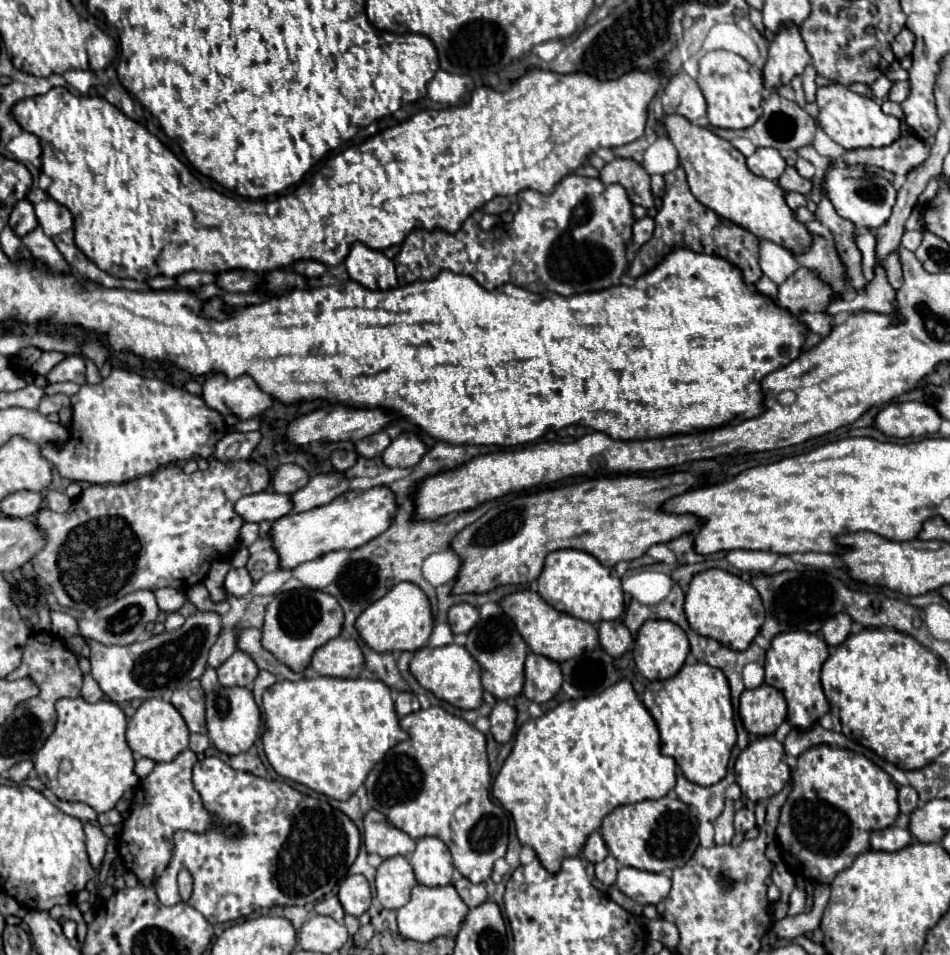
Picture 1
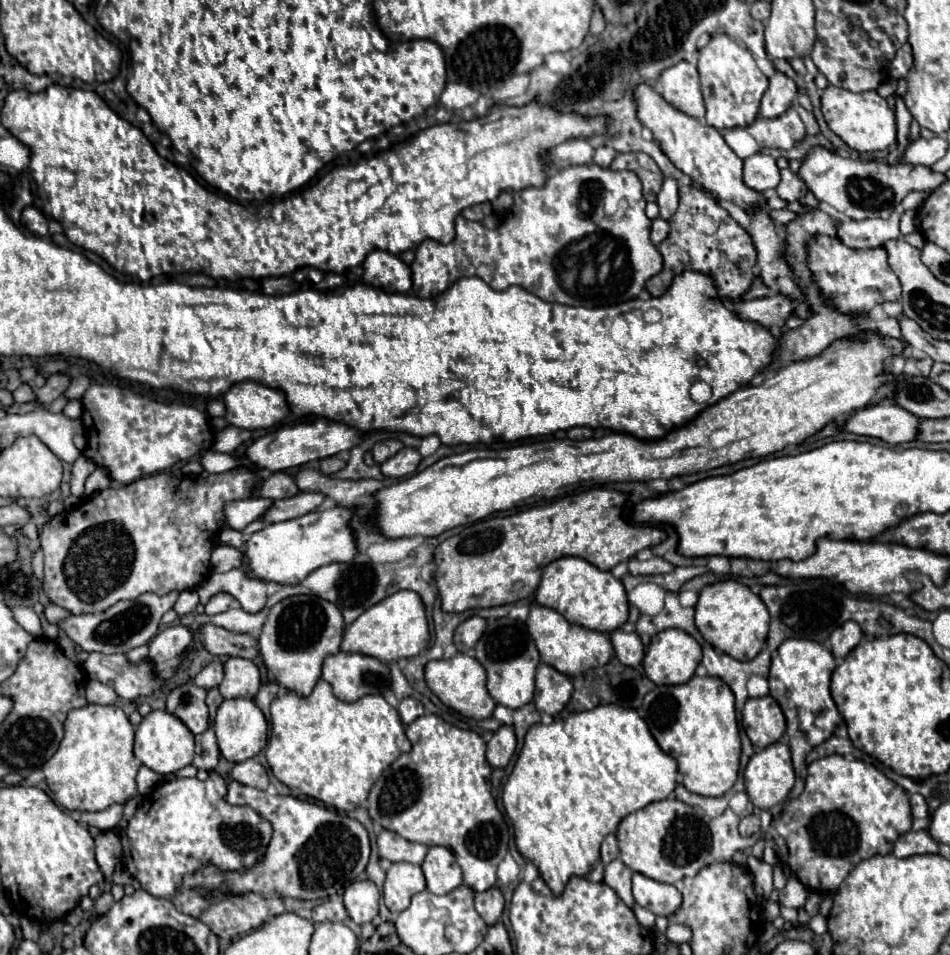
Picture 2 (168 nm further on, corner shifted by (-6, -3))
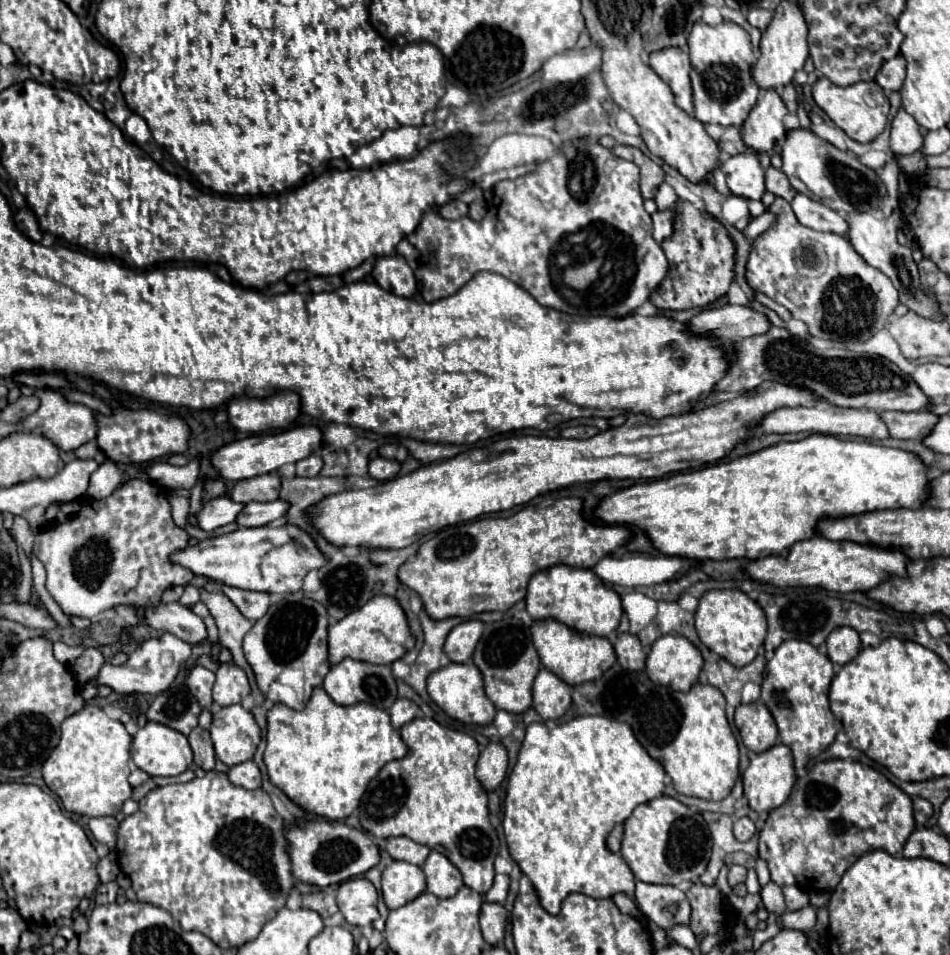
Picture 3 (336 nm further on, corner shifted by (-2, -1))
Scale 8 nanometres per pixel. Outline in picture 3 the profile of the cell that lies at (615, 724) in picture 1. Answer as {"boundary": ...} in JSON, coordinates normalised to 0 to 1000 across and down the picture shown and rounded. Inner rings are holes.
{"boundary":[[[607,750],[584,762],[576,762],[574,756],[555,760],[544,800],[534,817],[529,869],[538,898],[561,924],[569,949],[578,957],[586,957],[591,942],[601,934],[620,936],[624,940],[643,940],[649,934],[658,934],[666,940],[668,917],[654,896],[639,890],[637,877],[647,863],[664,854],[668,844],[696,834],[700,825],[698,817],[700,806],[696,798],[681,790],[658,756],[639,750]]]}

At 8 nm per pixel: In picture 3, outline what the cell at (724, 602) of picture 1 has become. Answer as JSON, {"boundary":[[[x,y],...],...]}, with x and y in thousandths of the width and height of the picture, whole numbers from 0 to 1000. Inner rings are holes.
{"boundary":[[[746,618],[736,626],[736,637],[732,641],[732,658],[738,672],[755,683],[759,689],[767,691],[772,697],[780,699],[788,695],[807,664],[807,649],[803,637],[791,628],[784,620],[772,618]]]}

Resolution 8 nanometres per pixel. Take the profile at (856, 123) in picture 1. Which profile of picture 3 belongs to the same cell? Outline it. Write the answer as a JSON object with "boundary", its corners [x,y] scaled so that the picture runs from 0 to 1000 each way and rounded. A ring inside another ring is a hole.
{"boundary":[[[864,80],[856,90],[856,105],[896,147],[904,151],[919,149],[932,136],[936,105],[923,86],[902,86],[902,88],[883,92]]]}

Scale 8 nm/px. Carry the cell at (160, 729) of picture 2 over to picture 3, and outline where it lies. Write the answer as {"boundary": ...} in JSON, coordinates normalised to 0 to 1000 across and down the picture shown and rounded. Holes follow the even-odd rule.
{"boundary":[[[155,756],[146,762],[140,771],[138,794],[157,813],[186,813],[203,800],[197,771],[167,756]]]}

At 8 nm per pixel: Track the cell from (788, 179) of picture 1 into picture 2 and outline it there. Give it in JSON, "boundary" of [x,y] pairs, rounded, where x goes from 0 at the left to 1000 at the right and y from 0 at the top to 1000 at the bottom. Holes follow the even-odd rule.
{"boundary":[[[824,176],[824,178],[822,178],[822,191],[820,191],[820,195],[818,195],[816,199],[818,199],[820,207],[826,209],[826,212],[845,209],[847,203],[849,203],[847,191],[843,191],[831,176]]]}

